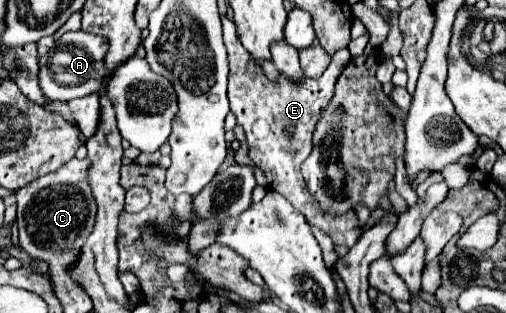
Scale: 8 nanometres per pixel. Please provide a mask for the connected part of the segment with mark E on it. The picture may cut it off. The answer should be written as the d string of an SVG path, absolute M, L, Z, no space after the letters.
M224 16L222 26L224 26L224 44L228 48L228 60L230 60L230 74L228 74L230 110L236 114L238 124L242 124L246 132L248 156L258 168L262 168L270 188L280 192L296 210L300 210L312 226L328 234L334 240L334 244L344 244L352 248L360 238L360 226L354 212L338 218L324 216L314 196L310 196L310 192L306 190L304 178L300 174L300 166L312 150L314 124L320 116L320 110L332 98L334 82L338 74L350 62L350 50L342 48L336 54L332 54L332 62L320 78L304 76L302 80L288 80L284 78L284 74L280 74L278 80L272 82L260 66L254 66L254 62L250 62L248 50L238 42L238 34L234 30L232 18Z

